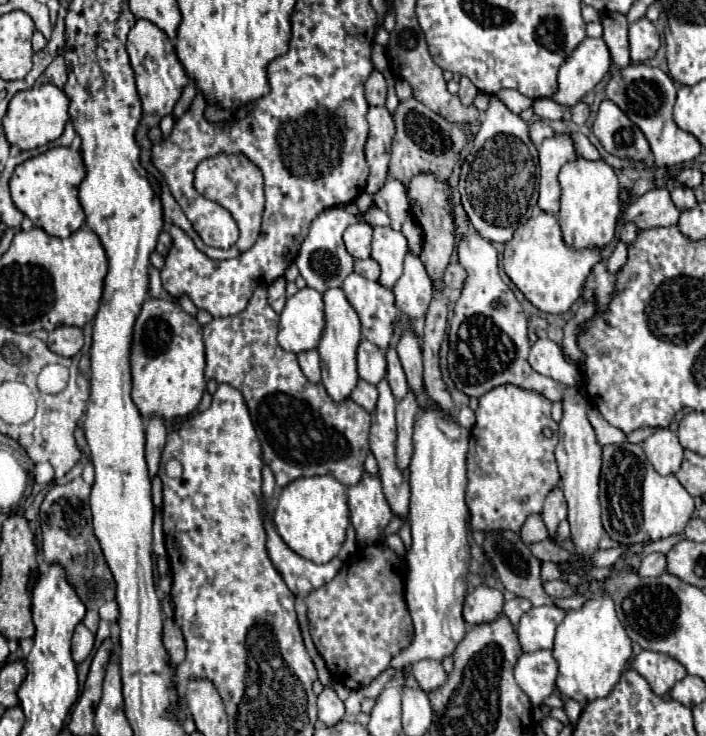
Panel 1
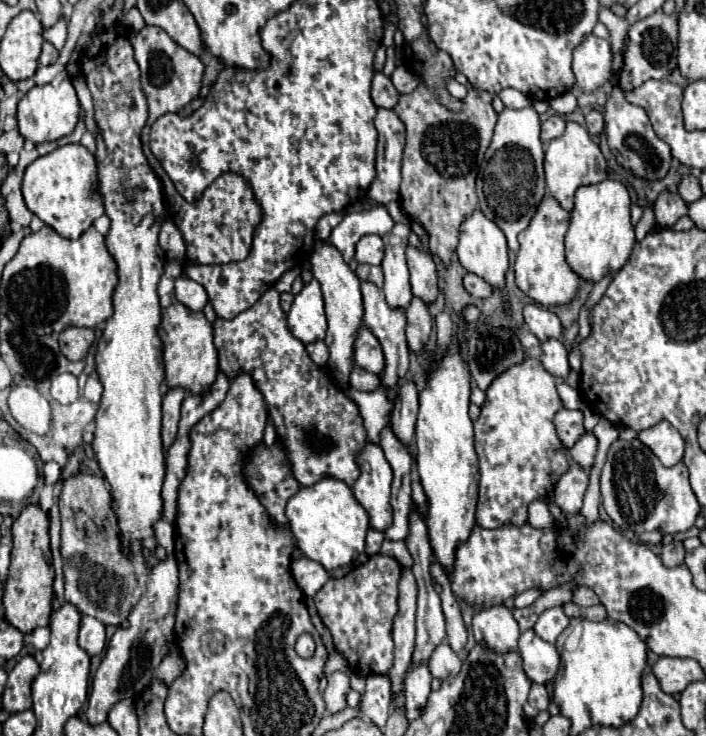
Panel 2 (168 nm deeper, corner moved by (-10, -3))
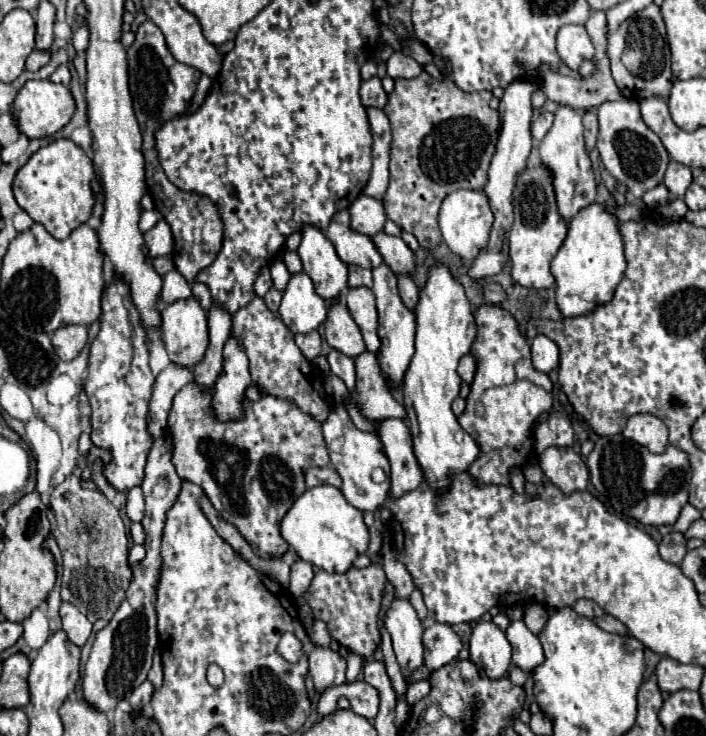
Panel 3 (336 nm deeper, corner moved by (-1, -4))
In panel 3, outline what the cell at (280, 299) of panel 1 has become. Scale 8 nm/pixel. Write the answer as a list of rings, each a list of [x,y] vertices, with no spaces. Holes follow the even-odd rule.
[[[271,288],[271,290],[263,296],[263,300],[265,300],[265,304],[267,304],[267,308],[269,308],[271,312],[277,312],[279,302],[281,302],[281,296],[283,296],[283,292],[279,292],[277,288]]]

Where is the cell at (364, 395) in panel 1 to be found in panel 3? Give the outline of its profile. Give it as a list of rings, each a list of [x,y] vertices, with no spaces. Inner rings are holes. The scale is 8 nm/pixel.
[[[331,350],[327,360],[329,360],[329,366],[331,366],[331,372],[335,376],[339,376],[347,384],[349,390],[353,390],[355,388],[355,362],[349,356],[345,356],[337,350]]]

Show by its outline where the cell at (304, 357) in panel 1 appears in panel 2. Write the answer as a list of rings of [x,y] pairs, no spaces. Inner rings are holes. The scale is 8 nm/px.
[[[324,341],[308,343],[308,345],[306,345],[306,349],[308,349],[310,359],[312,359],[318,367],[324,367],[324,365],[326,365],[326,361],[328,361],[328,347],[326,347],[326,343],[324,343]]]

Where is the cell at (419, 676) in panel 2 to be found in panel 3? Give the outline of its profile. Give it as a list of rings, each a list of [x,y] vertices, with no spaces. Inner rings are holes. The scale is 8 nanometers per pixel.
[[[393,600],[385,614],[385,626],[393,638],[401,674],[409,684],[409,676],[423,666],[423,624],[409,600]]]

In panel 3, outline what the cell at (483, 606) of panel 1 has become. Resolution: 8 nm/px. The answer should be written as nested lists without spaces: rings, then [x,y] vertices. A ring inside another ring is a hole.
[[[479,620],[471,626],[469,654],[489,678],[505,676],[511,664],[511,644],[505,632],[491,620]]]

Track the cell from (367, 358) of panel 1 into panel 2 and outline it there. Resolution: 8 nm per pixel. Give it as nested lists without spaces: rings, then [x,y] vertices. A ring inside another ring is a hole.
[[[360,325],[358,335],[354,339],[354,363],[374,375],[380,375],[384,371],[382,347],[378,339],[370,333],[370,329],[364,325]]]

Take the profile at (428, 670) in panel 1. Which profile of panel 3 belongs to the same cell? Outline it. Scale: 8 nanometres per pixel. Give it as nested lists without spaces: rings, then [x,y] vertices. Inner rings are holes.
[[[439,622],[425,628],[423,646],[425,646],[425,666],[429,670],[437,670],[453,662],[463,648],[459,636],[451,630],[451,626]]]

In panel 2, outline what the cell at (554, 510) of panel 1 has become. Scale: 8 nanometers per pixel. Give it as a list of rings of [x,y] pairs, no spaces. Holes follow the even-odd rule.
[[[572,463],[554,487],[556,505],[566,515],[578,513],[582,509],[582,499],[584,499],[586,487],[588,487],[588,471],[582,465]]]

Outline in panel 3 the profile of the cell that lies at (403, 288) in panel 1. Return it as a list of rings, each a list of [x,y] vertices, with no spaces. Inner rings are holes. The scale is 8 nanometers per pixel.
[[[379,232],[373,238],[373,242],[375,242],[379,254],[383,256],[385,264],[389,264],[389,268],[395,274],[407,274],[407,276],[415,274],[415,254],[401,238],[387,236],[385,232]]]

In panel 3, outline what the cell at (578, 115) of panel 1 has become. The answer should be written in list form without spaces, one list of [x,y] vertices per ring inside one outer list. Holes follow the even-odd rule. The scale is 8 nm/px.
[[[587,110],[583,114],[583,128],[585,128],[585,144],[587,144],[587,150],[591,150],[597,142],[597,114],[593,110]]]

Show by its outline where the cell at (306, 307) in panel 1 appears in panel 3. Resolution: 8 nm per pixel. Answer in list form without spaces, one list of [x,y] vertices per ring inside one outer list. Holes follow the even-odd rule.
[[[305,272],[291,276],[283,292],[279,316],[293,334],[309,334],[327,320],[327,304],[315,294],[313,282]]]

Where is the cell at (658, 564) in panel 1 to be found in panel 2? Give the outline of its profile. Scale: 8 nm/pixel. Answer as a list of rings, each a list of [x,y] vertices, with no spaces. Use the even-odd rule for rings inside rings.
[[[680,541],[666,543],[666,545],[662,547],[662,553],[660,553],[662,563],[664,563],[666,567],[682,565],[682,563],[684,563],[684,555],[686,555],[686,549],[684,549],[684,545],[682,545]]]

